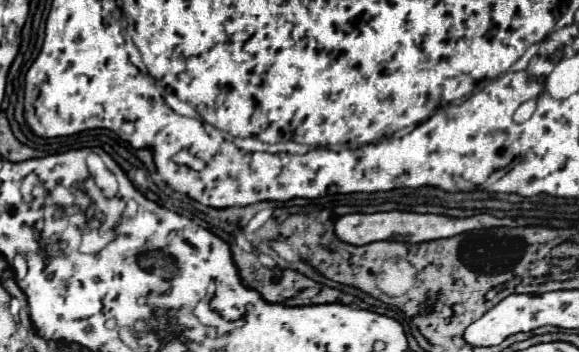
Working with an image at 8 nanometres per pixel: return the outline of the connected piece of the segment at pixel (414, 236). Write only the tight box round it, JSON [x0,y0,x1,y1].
[335,212,519,246]

